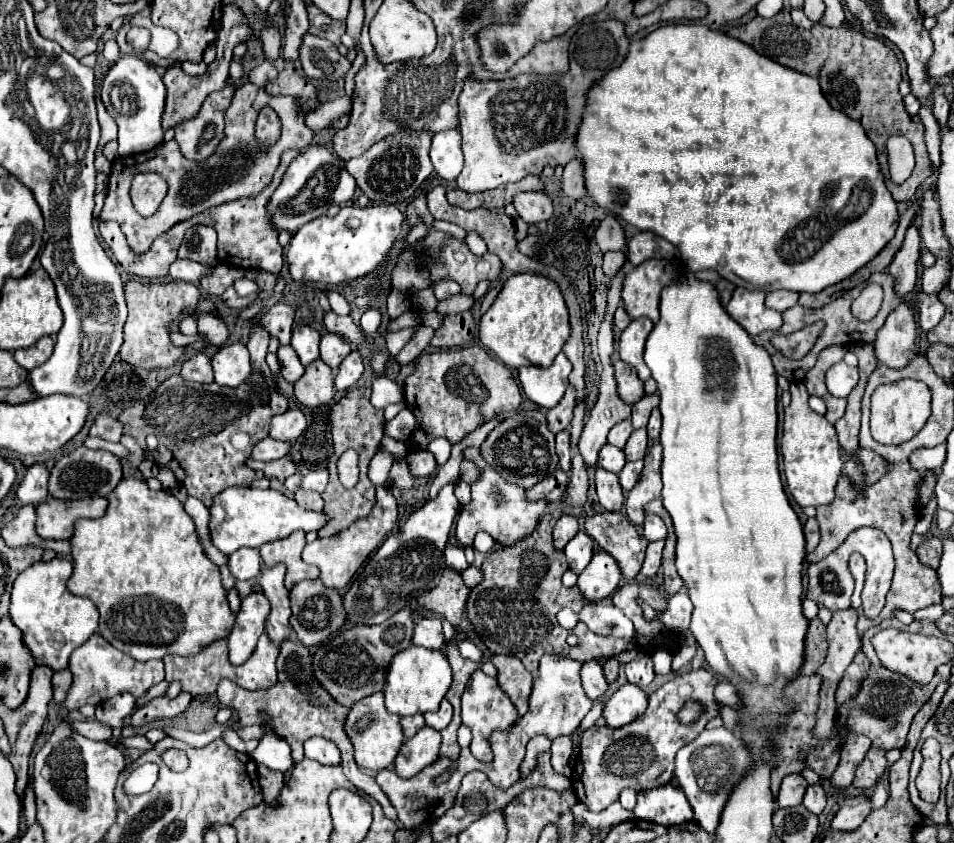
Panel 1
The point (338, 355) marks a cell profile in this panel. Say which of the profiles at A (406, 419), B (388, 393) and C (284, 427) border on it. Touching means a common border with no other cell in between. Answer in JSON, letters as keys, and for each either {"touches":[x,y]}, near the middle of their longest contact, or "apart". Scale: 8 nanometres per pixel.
{"A":"apart","B":"apart","C":"apart"}

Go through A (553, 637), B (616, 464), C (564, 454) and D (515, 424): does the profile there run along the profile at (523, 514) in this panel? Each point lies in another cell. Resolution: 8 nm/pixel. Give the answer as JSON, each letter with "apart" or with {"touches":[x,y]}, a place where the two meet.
{"A":{"touches":[523,536]},"B":"apart","C":"apart","D":{"touches":[498,472]}}

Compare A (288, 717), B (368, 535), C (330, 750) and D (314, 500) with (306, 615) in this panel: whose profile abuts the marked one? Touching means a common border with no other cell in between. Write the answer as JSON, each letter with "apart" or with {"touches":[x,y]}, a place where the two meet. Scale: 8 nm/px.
{"A":{"touches":[301,642]},"B":{"touches":[326,585]},"C":"apart","D":"apart"}

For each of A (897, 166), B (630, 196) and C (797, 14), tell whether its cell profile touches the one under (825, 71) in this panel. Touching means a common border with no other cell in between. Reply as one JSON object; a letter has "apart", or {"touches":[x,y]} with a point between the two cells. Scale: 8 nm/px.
{"A":{"touches":[913,153]},"B":{"touches":[820,90]},"C":{"touches":[799,26]}}

